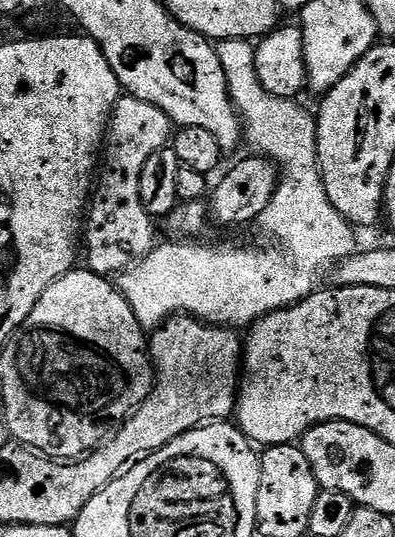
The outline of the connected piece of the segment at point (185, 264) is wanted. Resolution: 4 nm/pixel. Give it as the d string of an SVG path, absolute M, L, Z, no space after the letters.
M224 39L218 44L221 69L225 69L225 81L229 85L231 100L243 120L243 138L246 146L251 146L256 156L271 160L281 169L279 186L275 188L269 205L261 212L257 228L271 244L268 247L210 247L203 241L160 242L144 259L134 267L127 268L118 276L119 291L129 301L129 309L145 329L160 327L162 323L177 315L189 315L212 325L226 325L231 329L250 328L251 324L263 316L292 307L307 299L314 291L320 290L323 274L334 268L342 259L355 254L356 228L329 201L325 193L323 174L319 168L317 149L316 116L311 115L294 99L273 97L261 85L255 64L256 44L250 39Z

